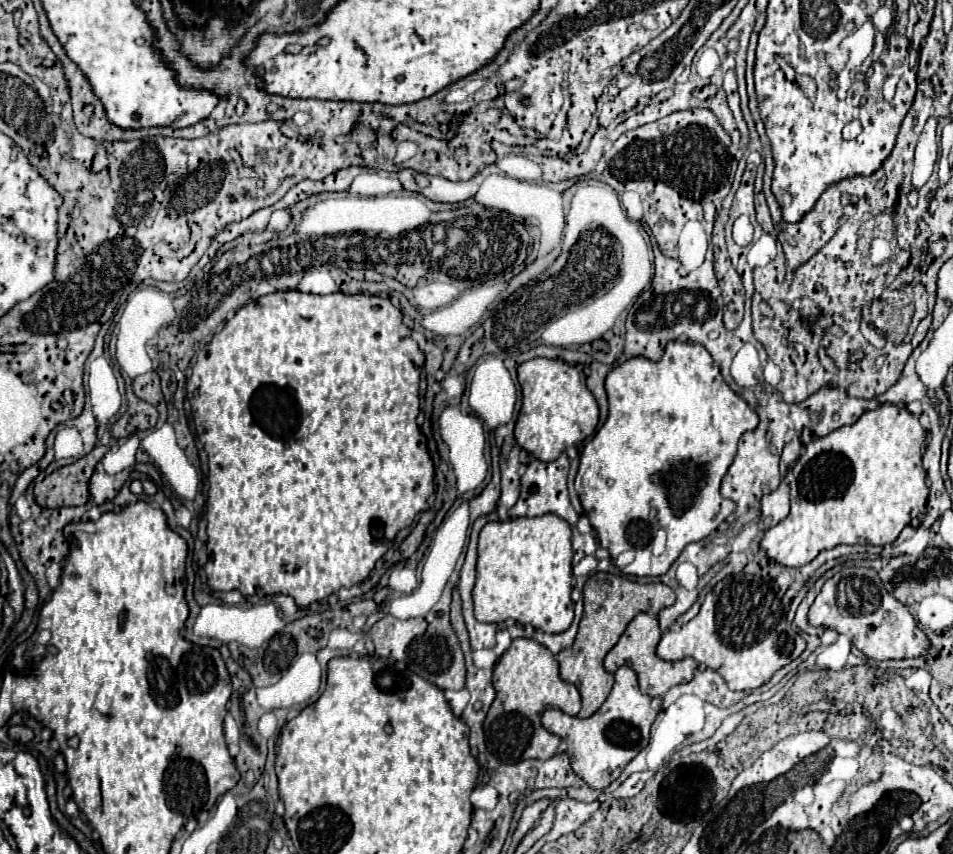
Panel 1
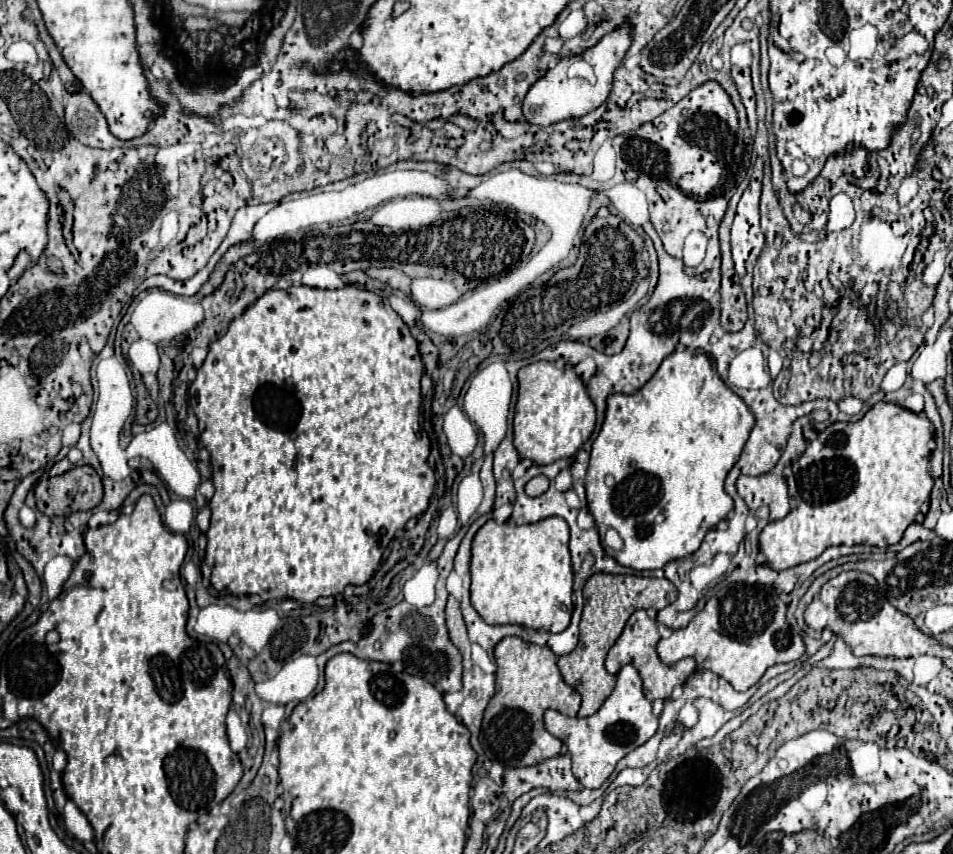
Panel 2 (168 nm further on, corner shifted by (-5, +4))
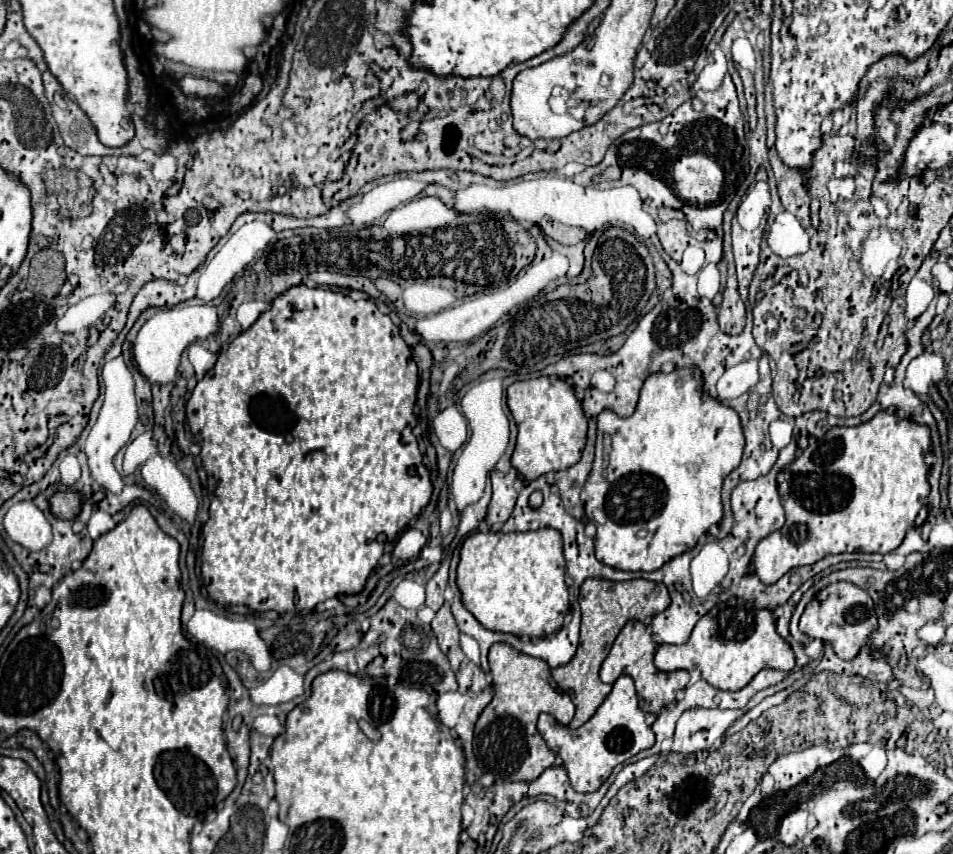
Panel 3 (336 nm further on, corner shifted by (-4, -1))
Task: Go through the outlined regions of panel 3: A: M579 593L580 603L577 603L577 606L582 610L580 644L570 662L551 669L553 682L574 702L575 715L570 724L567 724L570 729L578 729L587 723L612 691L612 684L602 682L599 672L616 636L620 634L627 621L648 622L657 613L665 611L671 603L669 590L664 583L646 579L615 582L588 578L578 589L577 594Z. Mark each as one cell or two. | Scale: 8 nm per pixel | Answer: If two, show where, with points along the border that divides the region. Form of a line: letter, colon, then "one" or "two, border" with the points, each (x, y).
A: one

